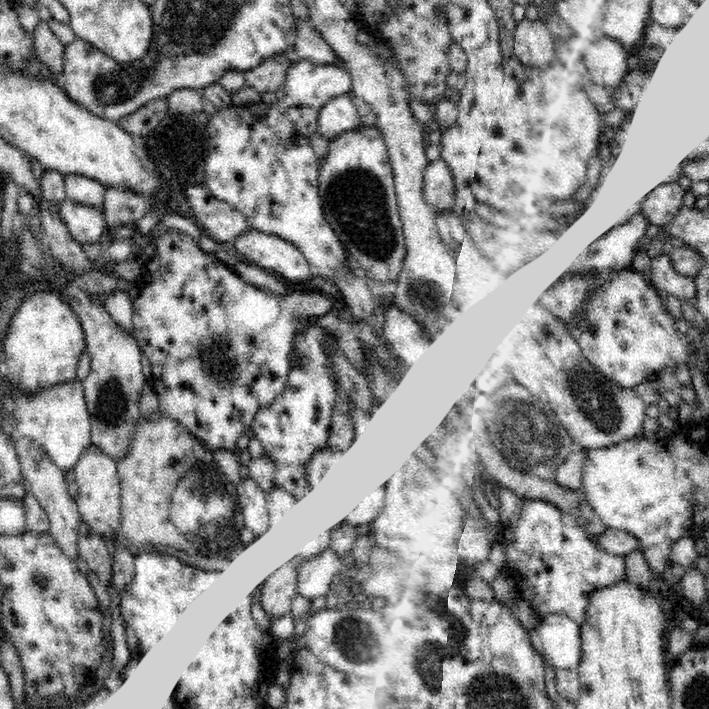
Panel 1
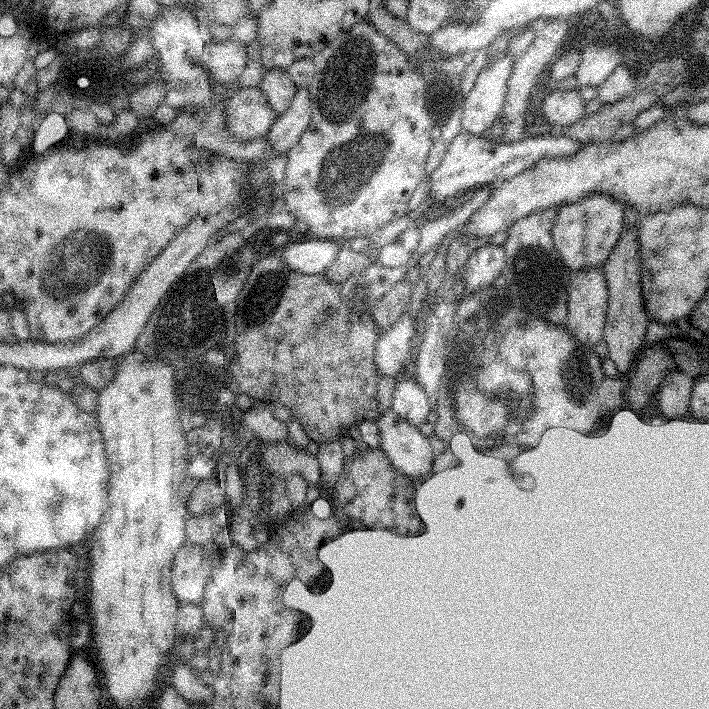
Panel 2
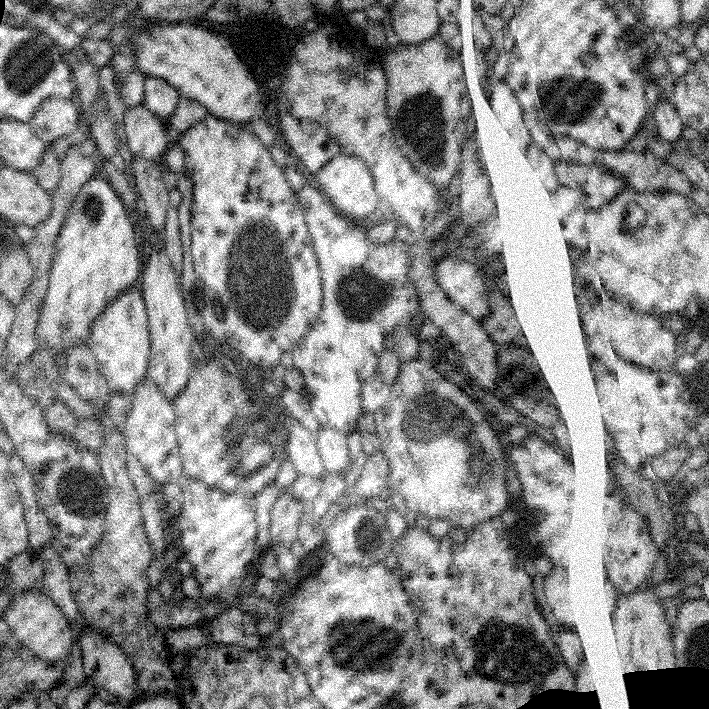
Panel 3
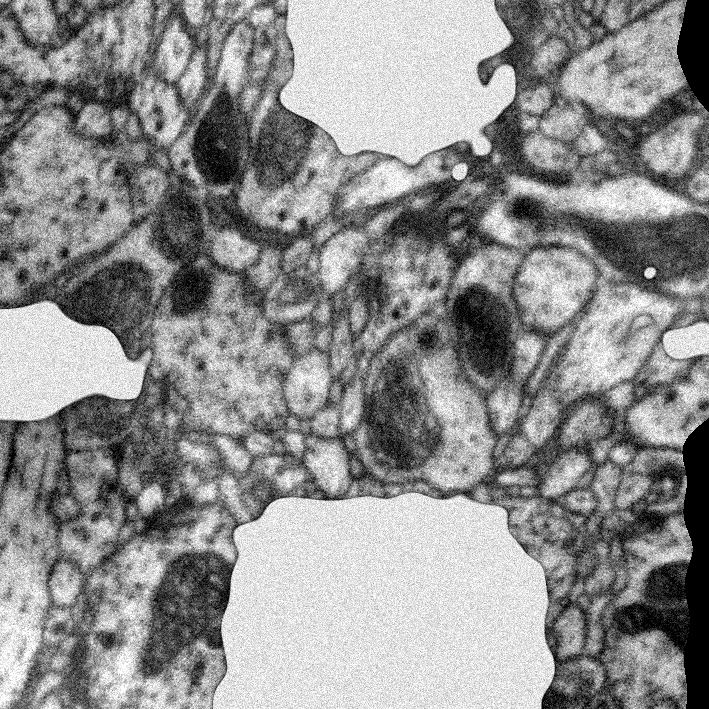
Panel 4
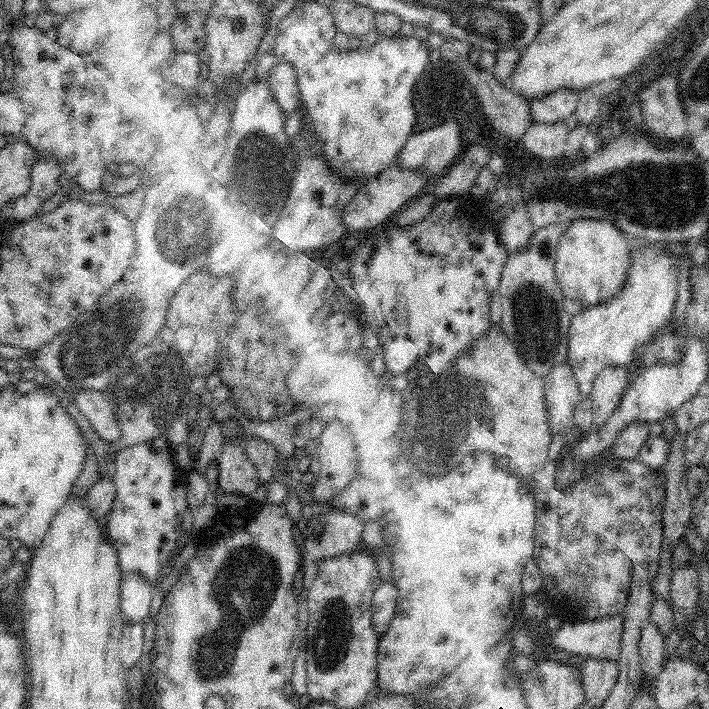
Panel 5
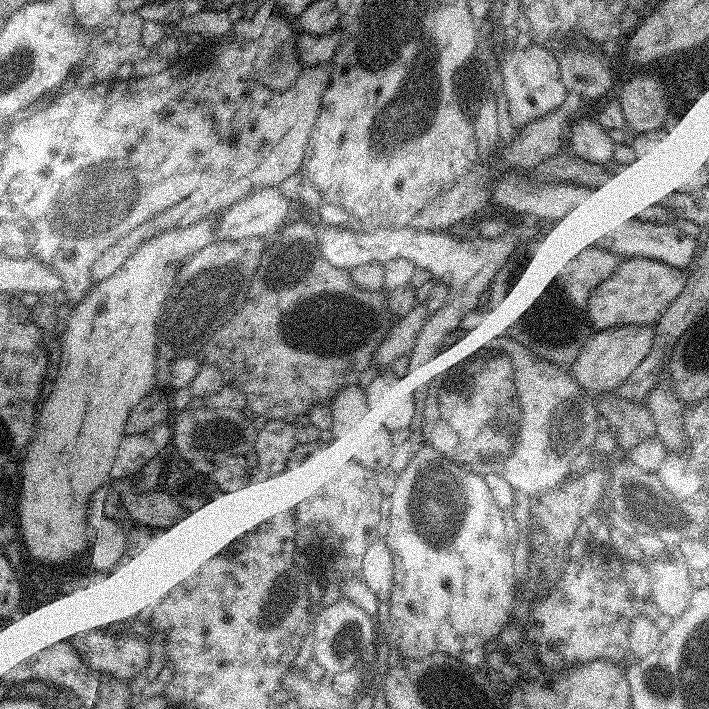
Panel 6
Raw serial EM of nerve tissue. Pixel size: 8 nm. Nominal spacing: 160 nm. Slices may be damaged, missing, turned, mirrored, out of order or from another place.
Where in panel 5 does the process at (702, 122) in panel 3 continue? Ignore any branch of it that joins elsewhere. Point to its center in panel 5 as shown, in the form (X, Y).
(8, 177)

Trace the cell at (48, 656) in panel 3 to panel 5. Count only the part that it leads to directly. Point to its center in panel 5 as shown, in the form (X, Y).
(684, 587)

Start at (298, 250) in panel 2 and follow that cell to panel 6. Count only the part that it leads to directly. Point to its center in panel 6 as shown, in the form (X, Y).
(465, 267)

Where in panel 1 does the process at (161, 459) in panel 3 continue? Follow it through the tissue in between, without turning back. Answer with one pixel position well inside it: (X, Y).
(97, 475)

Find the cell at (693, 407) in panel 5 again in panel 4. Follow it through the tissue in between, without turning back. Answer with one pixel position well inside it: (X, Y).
(649, 460)

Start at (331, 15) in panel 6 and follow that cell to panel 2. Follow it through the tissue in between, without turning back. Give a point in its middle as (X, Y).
(280, 90)

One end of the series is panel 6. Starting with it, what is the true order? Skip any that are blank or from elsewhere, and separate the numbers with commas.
6, 2, 4, 5, 1, 3

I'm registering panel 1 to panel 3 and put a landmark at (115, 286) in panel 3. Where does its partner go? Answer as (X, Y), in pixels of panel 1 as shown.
(58, 395)

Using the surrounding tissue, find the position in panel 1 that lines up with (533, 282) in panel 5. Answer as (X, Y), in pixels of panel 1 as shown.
(110, 343)

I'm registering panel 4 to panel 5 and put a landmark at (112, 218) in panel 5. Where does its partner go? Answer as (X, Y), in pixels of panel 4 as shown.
(117, 196)

